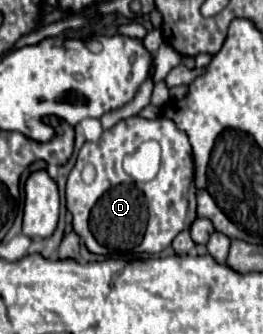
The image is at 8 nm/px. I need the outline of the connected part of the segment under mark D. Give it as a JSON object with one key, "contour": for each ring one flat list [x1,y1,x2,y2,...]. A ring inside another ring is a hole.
{"contour":[[135,115,103,131,97,143,85,141,67,179,67,209,73,215,73,231,83,239,85,247,91,253,111,255,119,251,127,255,157,255,195,221,195,191,197,189,193,185,193,153,189,137,167,117,151,121],[147,139,155,139,161,145,161,169,155,181,133,185,131,177,123,171,123,157],[85,165,95,167,95,181,91,185,85,185,81,179]]}

